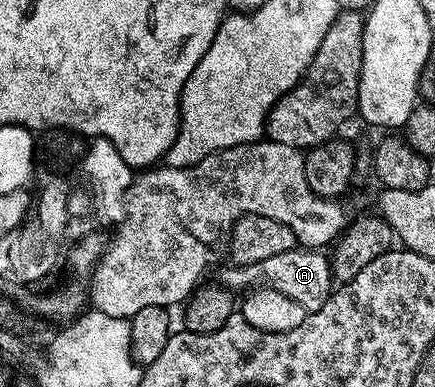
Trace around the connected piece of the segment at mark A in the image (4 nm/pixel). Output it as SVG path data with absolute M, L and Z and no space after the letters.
M295 249L288 253L280 253L277 257L268 257L268 261L260 261L252 265L244 265L243 267L237 265L223 266L220 283L221 286L234 293L259 287L271 287L273 291L284 293L284 297L296 301L309 313L320 309L332 290L330 259L326 255L325 257L322 255L325 254L318 249Z

